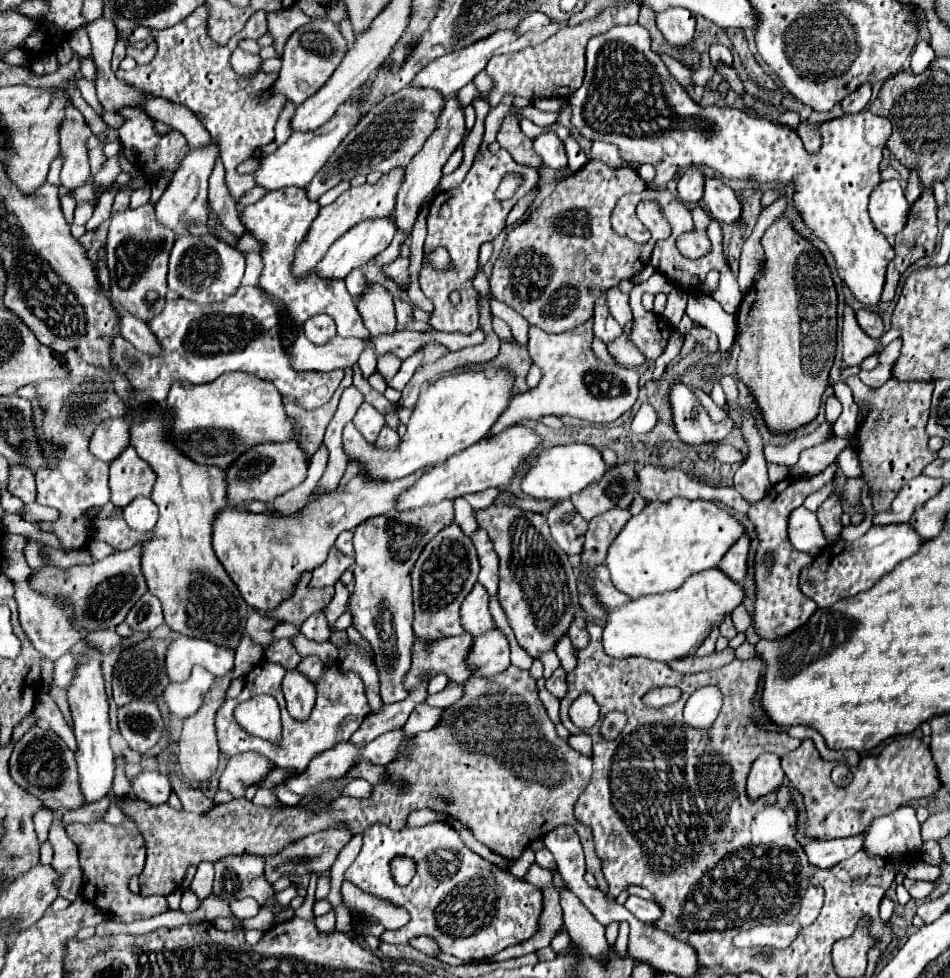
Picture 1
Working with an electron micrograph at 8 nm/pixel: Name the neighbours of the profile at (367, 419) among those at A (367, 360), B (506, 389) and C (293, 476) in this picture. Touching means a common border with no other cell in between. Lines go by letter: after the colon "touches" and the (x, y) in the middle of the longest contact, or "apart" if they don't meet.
A: apart
B: touches (361, 434)
C: apart

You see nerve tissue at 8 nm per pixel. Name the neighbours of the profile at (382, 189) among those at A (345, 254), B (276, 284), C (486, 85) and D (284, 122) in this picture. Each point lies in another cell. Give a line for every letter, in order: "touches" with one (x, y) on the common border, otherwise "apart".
A: touches (345, 232)
B: touches (300, 245)
C: apart
D: apart

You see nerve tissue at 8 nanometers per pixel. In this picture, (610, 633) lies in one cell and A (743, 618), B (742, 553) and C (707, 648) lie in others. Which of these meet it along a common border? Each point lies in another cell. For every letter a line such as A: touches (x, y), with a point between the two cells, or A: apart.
A: touches (735, 609)
B: touches (728, 575)
C: touches (704, 640)

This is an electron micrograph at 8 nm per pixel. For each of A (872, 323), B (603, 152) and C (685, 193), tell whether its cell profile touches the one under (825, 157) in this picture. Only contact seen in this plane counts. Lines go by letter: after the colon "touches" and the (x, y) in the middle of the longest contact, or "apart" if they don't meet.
A: touches (869, 307)
B: touches (618, 152)
C: touches (686, 169)

